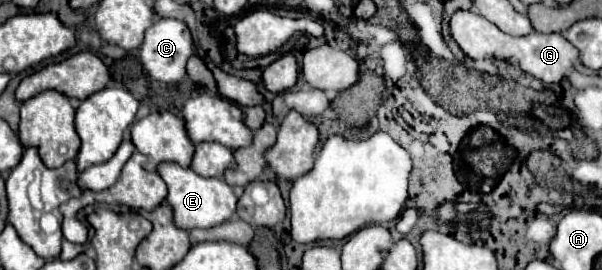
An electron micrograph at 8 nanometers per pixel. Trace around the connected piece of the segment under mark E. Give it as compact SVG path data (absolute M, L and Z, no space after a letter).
M166 162L158 164L158 174L168 186L166 202L172 208L174 224L182 230L212 228L216 224L226 222L236 212L238 198L222 178L204 178L204 176L198 176L192 168L182 168L178 164L166 164Z

